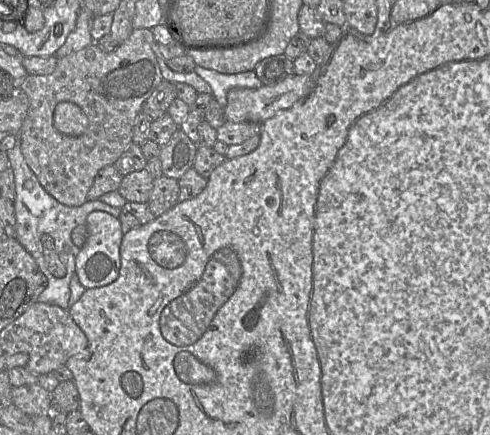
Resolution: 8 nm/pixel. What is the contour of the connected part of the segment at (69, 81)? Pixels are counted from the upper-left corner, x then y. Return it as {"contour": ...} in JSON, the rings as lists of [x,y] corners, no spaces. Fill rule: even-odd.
{"contour":[[[134,29],[131,35],[112,52],[104,52],[101,50],[97,42],[93,42],[89,46],[73,52],[58,60],[58,64],[53,73],[49,75],[27,75],[23,80],[17,81],[18,87],[26,94],[29,101],[28,112],[26,118],[19,130],[19,138],[21,141],[21,151],[28,164],[29,168],[36,175],[42,187],[53,196],[59,203],[65,206],[81,206],[87,200],[87,194],[91,188],[94,179],[99,172],[105,166],[115,165],[116,161],[123,154],[123,152],[129,147],[133,142],[133,130],[140,112],[142,112],[142,106],[145,101],[150,97],[157,86],[164,80],[161,74],[161,70],[158,64],[158,60],[155,52],[153,51],[153,43],[156,42],[153,33],[150,29]],[[60,102],[72,102],[78,105],[86,114],[88,118],[88,127],[86,131],[80,136],[68,136],[59,132],[54,127],[54,110],[58,103]]]}

